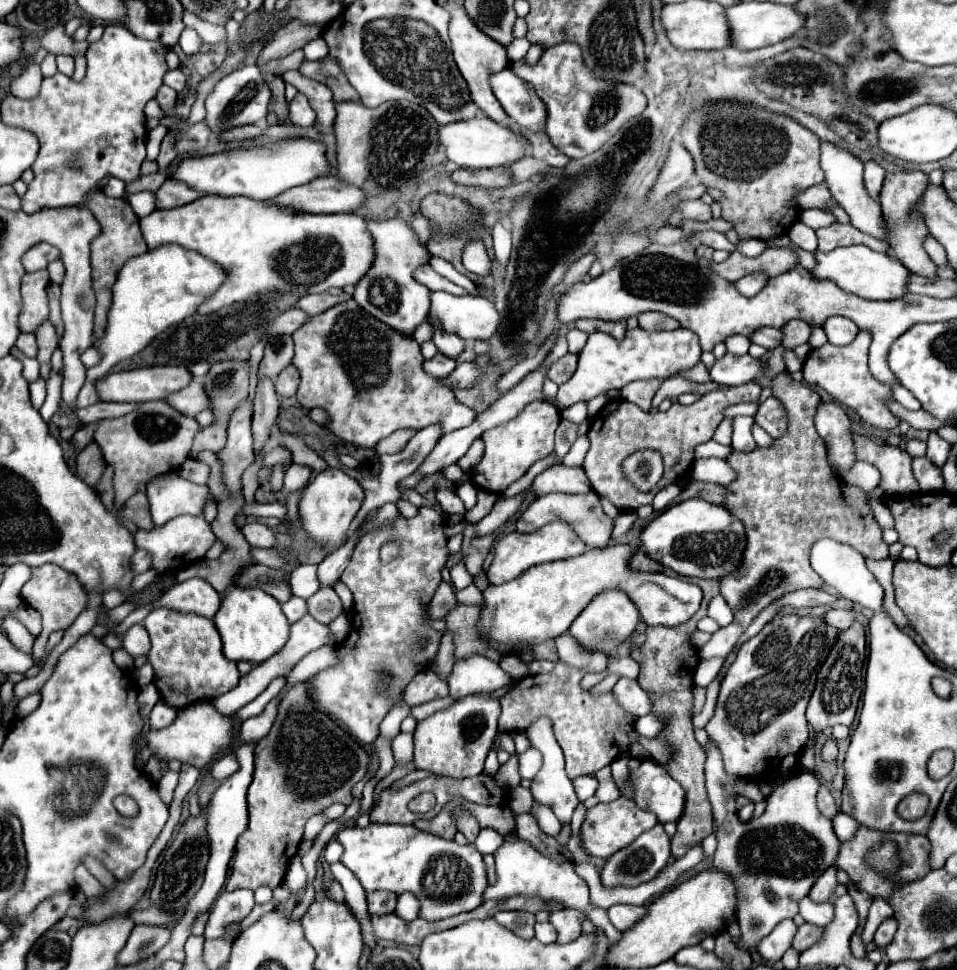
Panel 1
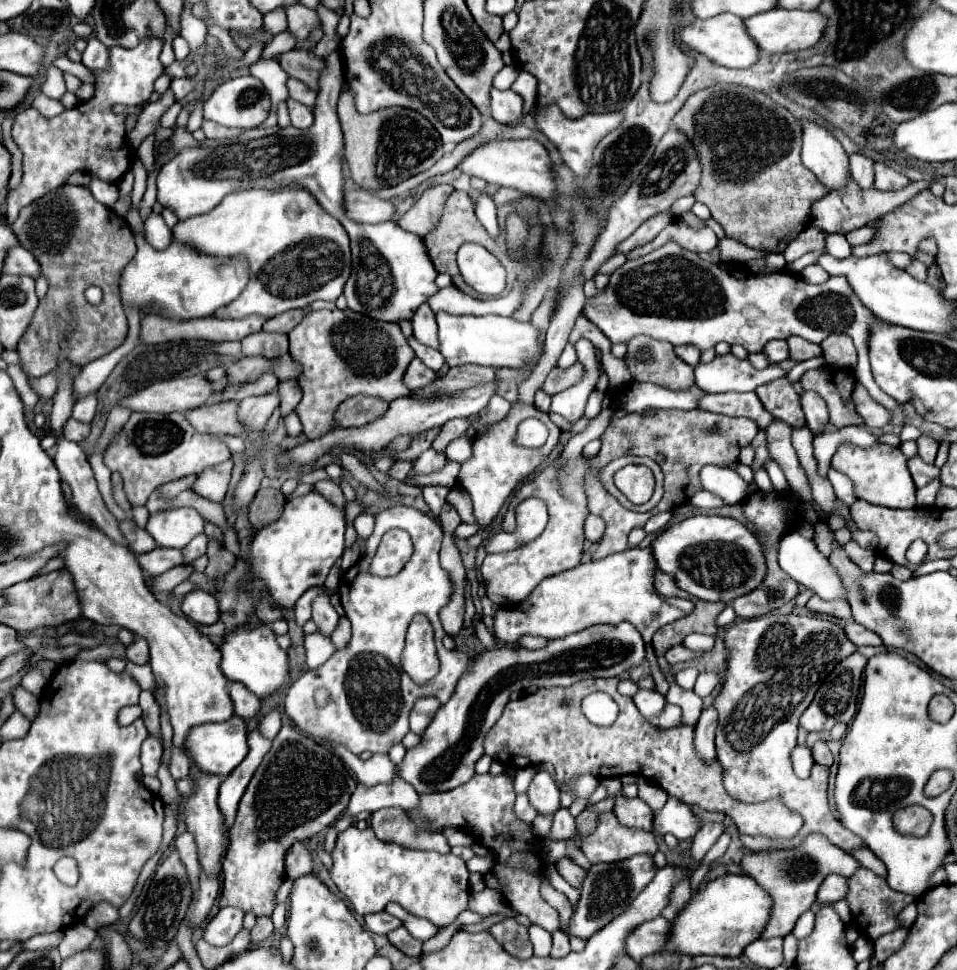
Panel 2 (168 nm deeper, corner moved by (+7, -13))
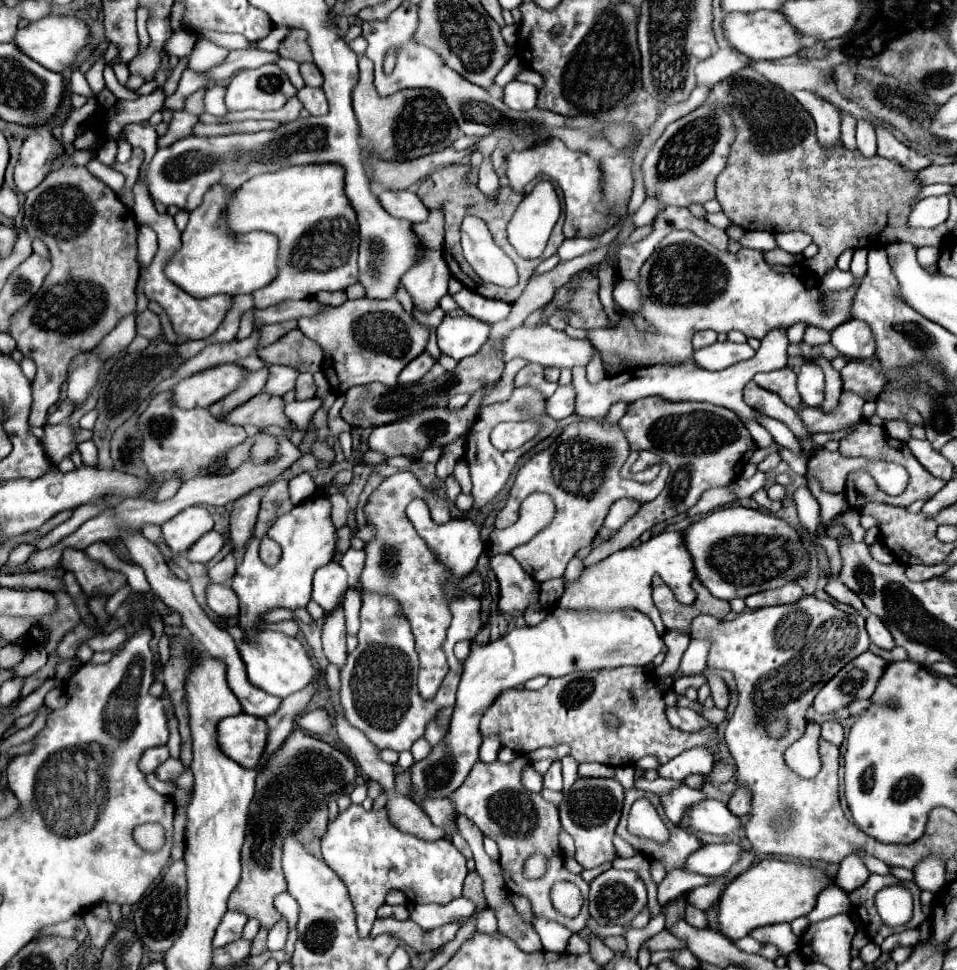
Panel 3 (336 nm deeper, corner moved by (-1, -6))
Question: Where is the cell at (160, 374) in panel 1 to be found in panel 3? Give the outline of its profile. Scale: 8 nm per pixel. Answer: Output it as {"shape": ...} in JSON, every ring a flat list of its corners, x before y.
{"shape":[[221,364,193,374,173,388,173,402,179,408,209,408,231,394,245,380,245,374,247,370,239,364]]}

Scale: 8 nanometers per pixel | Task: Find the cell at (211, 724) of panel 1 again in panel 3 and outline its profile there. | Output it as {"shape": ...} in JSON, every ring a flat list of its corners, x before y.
{"shape":[[245,712,225,718,217,726,221,750,239,762,243,768,257,770,265,754,269,728,263,718,249,716]]}

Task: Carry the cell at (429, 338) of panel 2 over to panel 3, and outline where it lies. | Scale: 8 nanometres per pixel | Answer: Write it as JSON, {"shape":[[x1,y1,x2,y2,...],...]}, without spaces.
{"shape":[[421,248,419,260,403,274,401,284,413,296,413,304,419,310,431,312,443,294,447,294,447,282,451,272,443,260,441,250]]}

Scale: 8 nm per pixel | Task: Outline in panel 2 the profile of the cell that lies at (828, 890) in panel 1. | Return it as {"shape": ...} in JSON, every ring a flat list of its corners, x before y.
{"shape":[[827,875,827,879,821,883,819,891,817,891,817,903,825,905,825,903,835,903,839,899,845,899,847,895,847,879,841,875]]}

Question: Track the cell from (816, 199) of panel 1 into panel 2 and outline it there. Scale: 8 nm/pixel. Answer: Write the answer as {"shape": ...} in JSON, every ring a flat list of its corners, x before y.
{"shape":[[849,179,849,185,843,191,827,193,823,199,819,199,811,205,811,219,813,219,813,225,825,233,847,233,851,229,863,227,869,221,893,211,895,207,909,201,915,193,919,193,921,189,927,189,927,187,929,187,929,183,919,181,919,183,909,183,905,189,899,189,899,191,877,191,877,189,863,191,853,183,853,179]]}

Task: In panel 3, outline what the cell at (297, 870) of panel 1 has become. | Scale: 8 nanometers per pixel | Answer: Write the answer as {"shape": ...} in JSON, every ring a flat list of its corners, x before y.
{"shape":[[281,920,279,924,275,924,269,930,267,946,269,946,269,950,283,950,285,942,287,942,287,920]]}

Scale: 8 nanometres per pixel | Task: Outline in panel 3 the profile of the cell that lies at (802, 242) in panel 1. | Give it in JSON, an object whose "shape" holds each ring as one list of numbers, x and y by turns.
{"shape":[[795,230,795,232,779,232,779,234,775,234,775,242,785,252,801,254,811,244,811,236,805,234,805,232,799,232,799,230]]}

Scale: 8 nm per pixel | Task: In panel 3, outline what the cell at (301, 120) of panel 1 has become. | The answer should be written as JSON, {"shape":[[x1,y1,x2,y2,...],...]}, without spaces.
{"shape":[[301,88,297,98,303,102,305,110,311,112,311,116,323,116,329,112,329,104,325,98,325,92,321,88]]}

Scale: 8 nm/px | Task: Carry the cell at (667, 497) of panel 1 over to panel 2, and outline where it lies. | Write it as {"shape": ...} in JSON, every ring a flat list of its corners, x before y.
{"shape":[[661,511,661,513,653,515,653,517,645,523,643,529,645,529,647,533,657,533,657,531,661,531,661,529,671,521,671,517,673,517,671,511]]}

